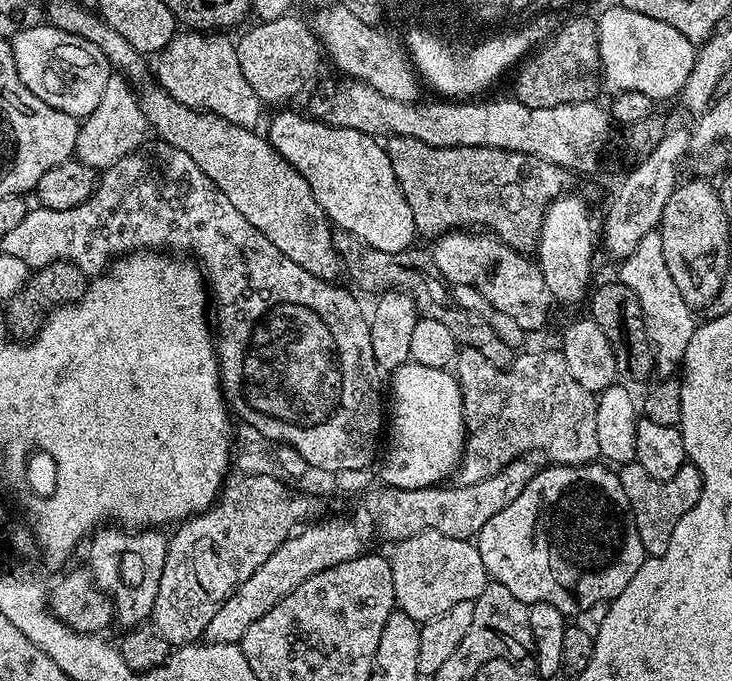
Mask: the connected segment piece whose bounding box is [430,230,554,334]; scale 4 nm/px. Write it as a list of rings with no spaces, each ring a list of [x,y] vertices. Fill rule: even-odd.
[[[447,232],[437,237],[433,244],[430,255],[445,283],[474,286],[494,309],[509,315],[526,334],[538,331],[545,324],[554,301],[540,267],[533,259],[514,251],[488,232]]]

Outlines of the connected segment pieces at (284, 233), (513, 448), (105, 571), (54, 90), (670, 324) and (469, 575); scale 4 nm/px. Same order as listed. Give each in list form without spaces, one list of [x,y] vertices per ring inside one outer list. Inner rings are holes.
[[[151,83],[138,96],[149,129],[170,146],[190,154],[198,170],[230,198],[234,210],[261,231],[286,258],[320,280],[339,281],[342,265],[332,245],[330,221],[318,206],[304,176],[277,156],[267,139],[261,133],[259,136],[259,131],[231,124],[212,112],[188,108],[169,96],[159,83]]]
[[[460,348],[457,351],[457,357],[454,361],[454,375],[459,382],[460,394],[463,396],[463,416],[465,426],[465,443],[464,452],[460,458],[460,463],[457,467],[457,481],[464,485],[477,484],[485,478],[493,477],[494,474],[504,469],[510,462],[514,462],[524,457],[533,455],[532,452],[544,452],[545,461],[552,464],[569,464],[570,466],[578,466],[579,464],[593,463],[600,456],[597,427],[595,425],[595,412],[597,397],[593,393],[583,389],[574,378],[574,374],[570,374],[570,370],[566,366],[566,358],[560,350],[554,352],[528,352],[525,351],[525,356],[517,355],[512,363],[507,368],[495,368],[492,363],[487,363],[486,358],[482,358],[482,354],[477,348]]]
[[[101,526],[96,529],[95,532],[91,533],[90,541],[92,540],[92,545],[88,548],[88,560],[92,565],[90,565],[90,571],[92,573],[92,581],[107,594],[109,598],[112,599],[112,611],[114,613],[115,623],[121,624],[121,629],[131,630],[134,628],[141,627],[151,617],[152,611],[154,610],[154,598],[158,598],[158,582],[162,582],[162,566],[166,562],[166,554],[168,553],[168,542],[169,537],[167,535],[163,536],[163,531],[160,530],[125,530],[120,526]]]
[[[41,22],[32,28],[23,28],[17,36],[11,37],[14,66],[18,66],[18,78],[37,96],[54,110],[62,110],[77,118],[88,116],[98,106],[102,90],[110,75],[110,65],[106,54],[66,30],[53,28]]]
[[[659,231],[648,232],[646,238],[642,238],[638,246],[634,246],[634,252],[622,261],[619,268],[619,283],[632,290],[640,303],[655,371],[660,371],[661,377],[671,377],[684,363],[686,346],[690,346],[690,338],[698,326],[698,320],[692,317],[695,316],[694,310],[685,302],[682,294],[678,294],[678,286],[674,286],[674,278],[670,278],[670,270],[666,270]]]
[[[423,532],[409,540],[399,541],[395,548],[396,553],[391,553],[390,563],[396,602],[399,611],[417,622],[438,618],[446,614],[450,606],[458,606],[458,602],[474,602],[490,583],[482,554],[472,540],[446,538],[446,534],[437,532]]]

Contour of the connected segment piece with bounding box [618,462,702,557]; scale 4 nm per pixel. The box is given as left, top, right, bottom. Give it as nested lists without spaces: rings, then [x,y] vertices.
[[[635,462],[619,465],[618,468],[618,488],[628,499],[628,504],[632,507],[630,518],[636,523],[638,538],[642,538],[642,546],[649,557],[660,556],[666,550],[670,538],[674,534],[676,521],[698,498],[702,498],[702,474],[690,462],[685,462],[682,470],[674,474],[674,478],[669,480],[659,480],[650,478],[646,470]]]

